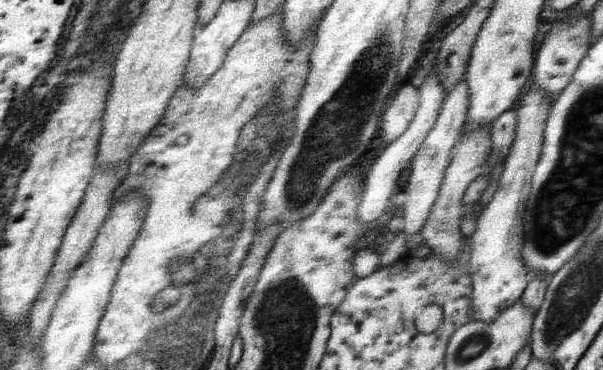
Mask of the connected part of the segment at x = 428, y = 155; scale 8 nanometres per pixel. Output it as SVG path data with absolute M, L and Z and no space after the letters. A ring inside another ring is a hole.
M459 80L449 91L449 95L444 97L443 108L441 109L440 119L436 121L434 128L424 139L424 143L417 150L415 156L410 160L409 167L411 174L407 179L407 186L404 193L406 195L403 206L403 228L405 235L411 235L421 231L433 204L439 195L441 182L449 165L452 149L459 143L462 136L462 129L466 124L467 110L469 110L469 90L467 82Z

